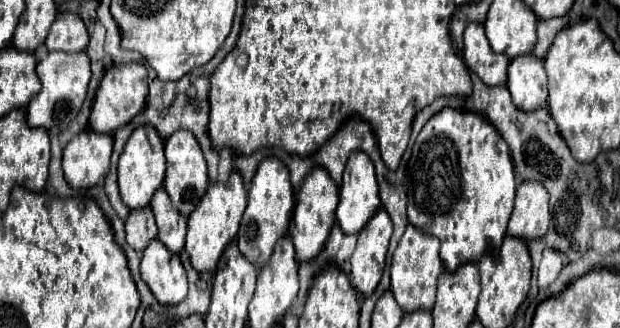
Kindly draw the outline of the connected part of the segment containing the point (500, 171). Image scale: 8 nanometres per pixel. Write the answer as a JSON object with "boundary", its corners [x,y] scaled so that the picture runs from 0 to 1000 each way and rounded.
{"boundary":[[[716,326],[700,357],[694,357],[665,448],[665,479],[655,515],[655,570],[658,668],[668,692],[710,729],[710,790],[719,820],[735,820],[752,796],[768,802],[771,784],[784,771],[784,759],[803,759],[810,741],[829,631],[832,546],[829,503],[823,491],[823,454],[797,381],[784,369],[784,357],[726,326]]]}

